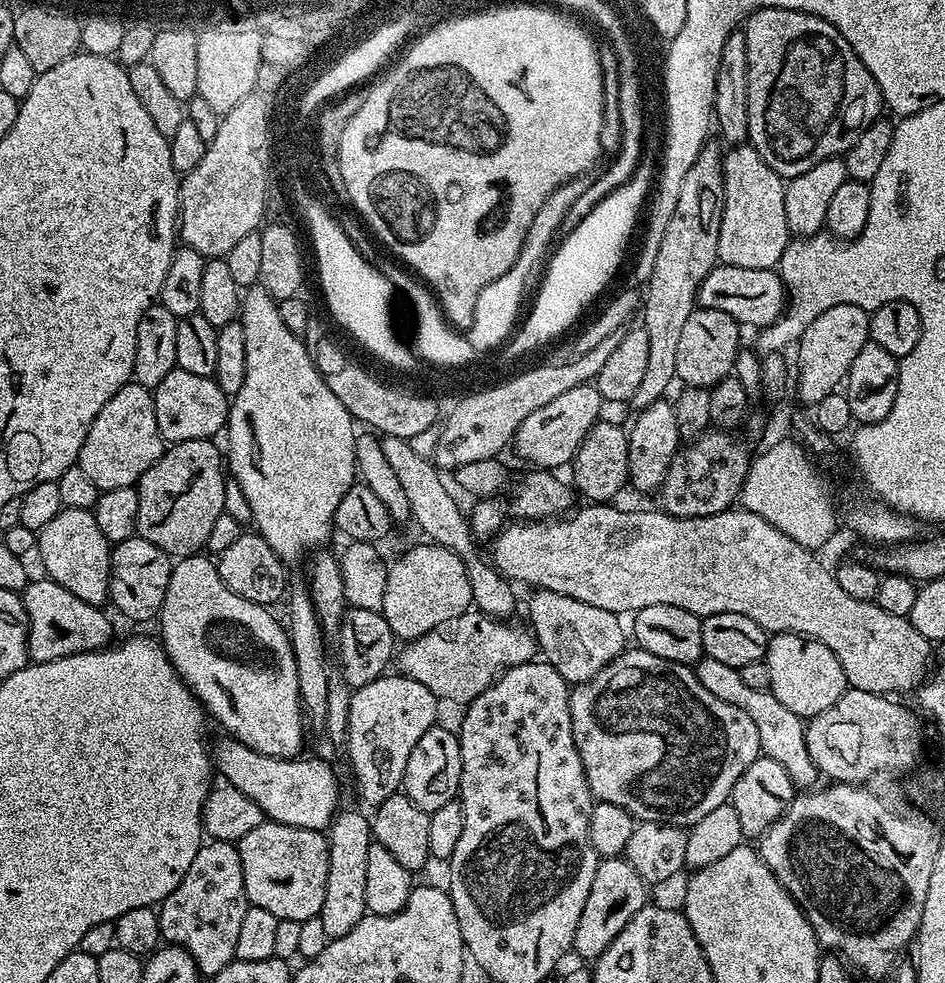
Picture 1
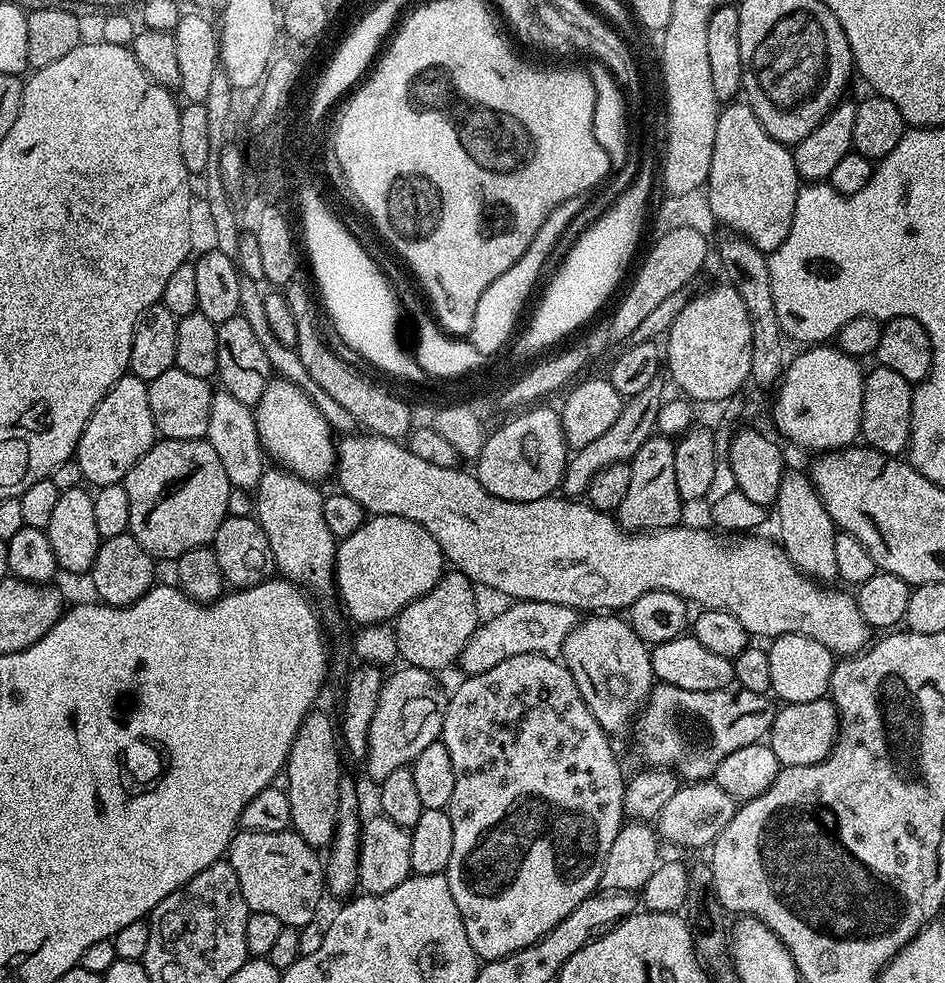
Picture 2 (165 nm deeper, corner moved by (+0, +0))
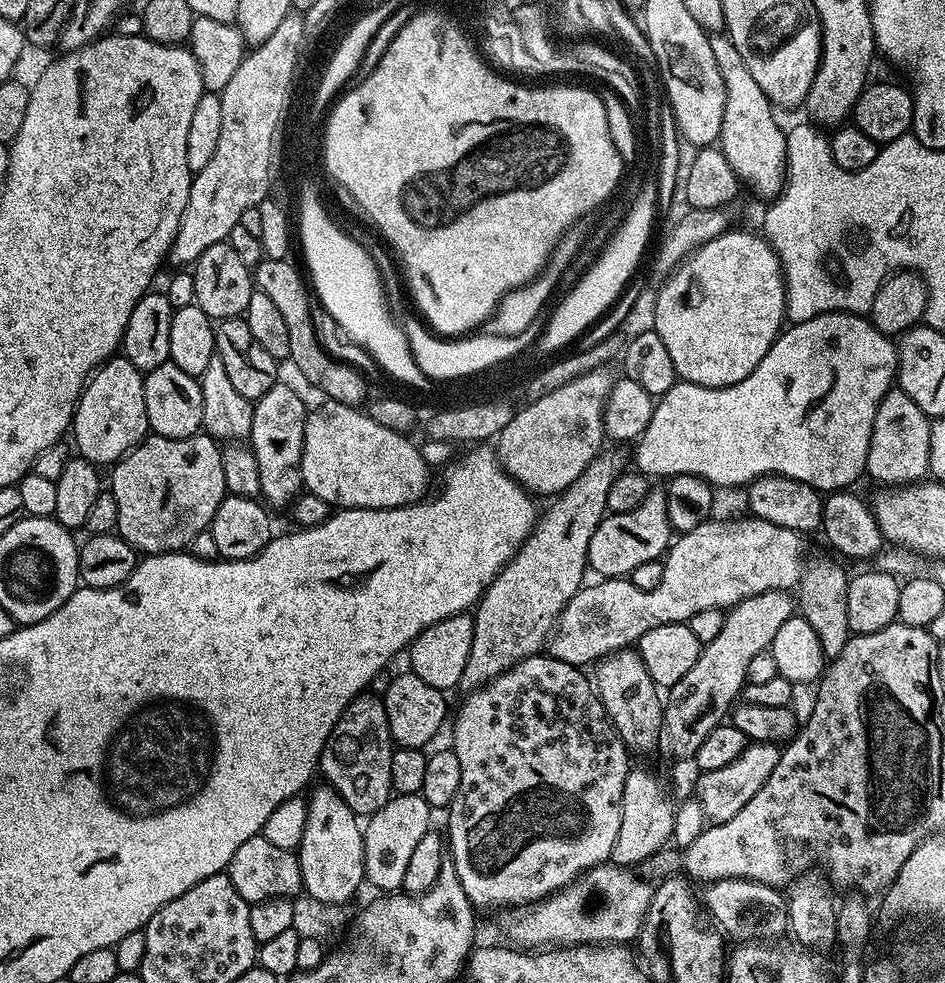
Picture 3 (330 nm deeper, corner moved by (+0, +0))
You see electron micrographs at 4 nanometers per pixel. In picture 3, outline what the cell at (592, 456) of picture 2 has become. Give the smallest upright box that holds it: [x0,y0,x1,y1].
[459,451,630,693]

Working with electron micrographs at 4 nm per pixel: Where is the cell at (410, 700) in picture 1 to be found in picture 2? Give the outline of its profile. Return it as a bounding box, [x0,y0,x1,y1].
[366,666,446,782]

